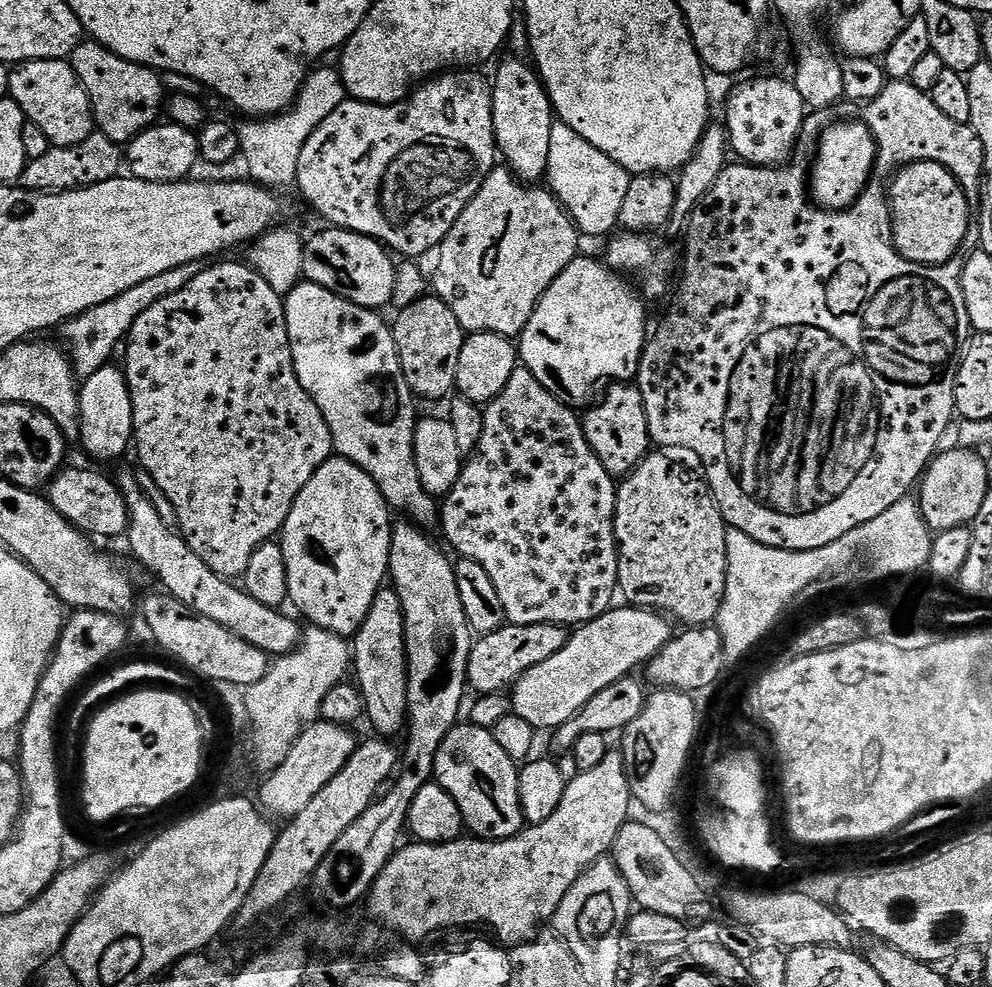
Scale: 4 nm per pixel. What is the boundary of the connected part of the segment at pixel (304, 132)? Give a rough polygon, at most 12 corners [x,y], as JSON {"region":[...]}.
{"region":[[313,69],[287,112],[239,125],[253,183],[292,188],[302,149],[347,99]]}

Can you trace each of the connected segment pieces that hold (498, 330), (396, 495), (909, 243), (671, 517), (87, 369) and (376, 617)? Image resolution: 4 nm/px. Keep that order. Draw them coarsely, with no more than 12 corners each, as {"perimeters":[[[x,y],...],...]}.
{"perimeters":[[[497,166],[439,246],[465,333],[519,337],[578,255],[547,187]],[[307,282],[283,302],[335,455],[440,518],[389,321]],[[919,160],[889,185],[895,248],[951,263],[970,198],[941,163]],[[660,450],[616,489],[618,592],[715,621],[729,527]],[[186,263],[62,327],[79,379],[105,367],[134,322],[203,272]],[[380,589],[350,648],[377,737],[405,731],[402,602]]]}

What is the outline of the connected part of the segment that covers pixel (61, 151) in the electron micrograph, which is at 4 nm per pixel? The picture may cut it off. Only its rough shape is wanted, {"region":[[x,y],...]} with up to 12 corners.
{"region":[[96,130],[29,160],[19,187],[72,192],[121,175],[122,148]]}

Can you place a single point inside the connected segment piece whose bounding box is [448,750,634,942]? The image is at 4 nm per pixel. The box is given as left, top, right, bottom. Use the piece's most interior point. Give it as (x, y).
(515, 885)

